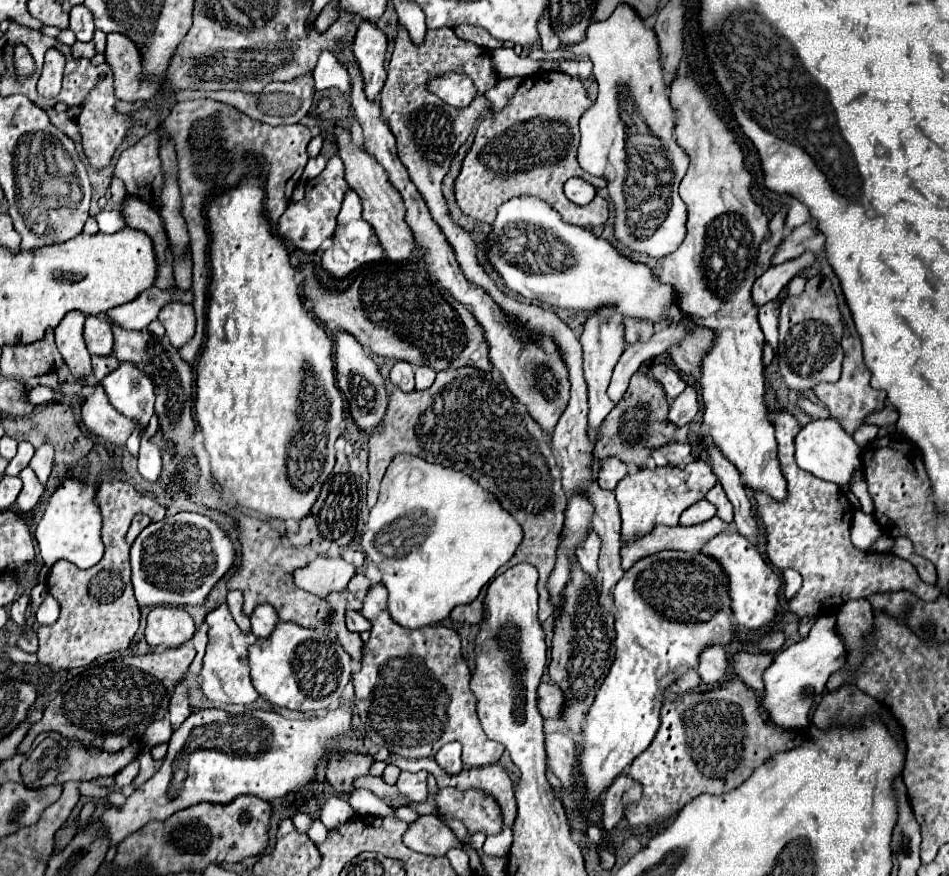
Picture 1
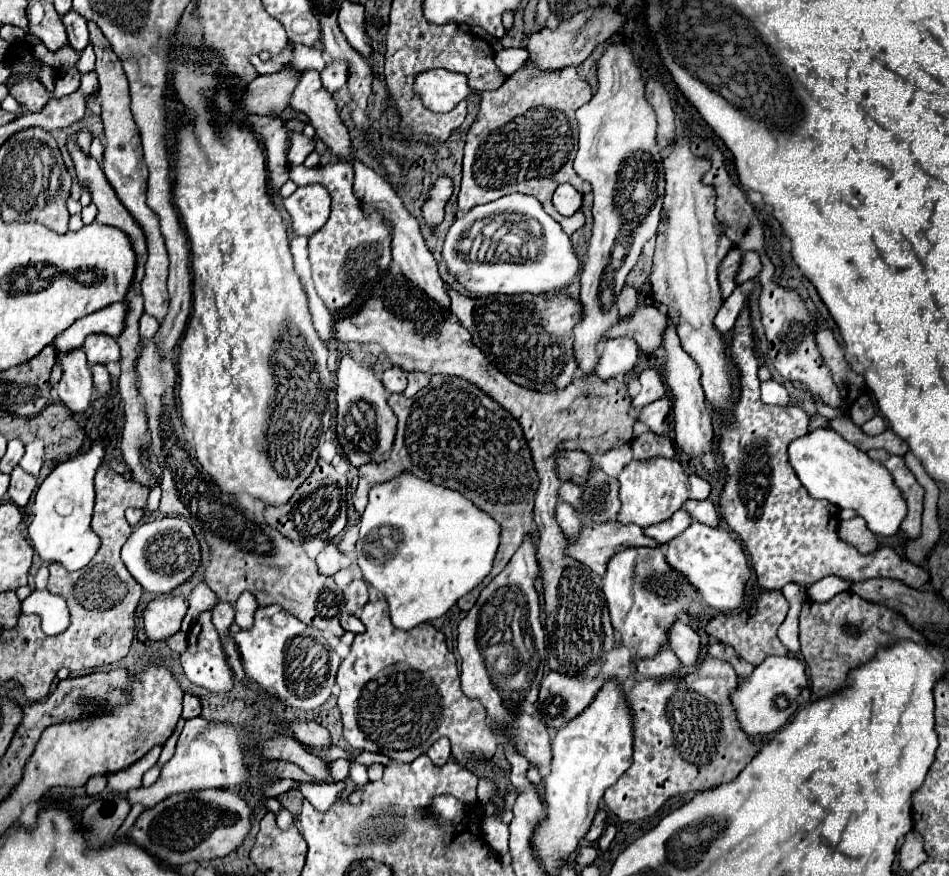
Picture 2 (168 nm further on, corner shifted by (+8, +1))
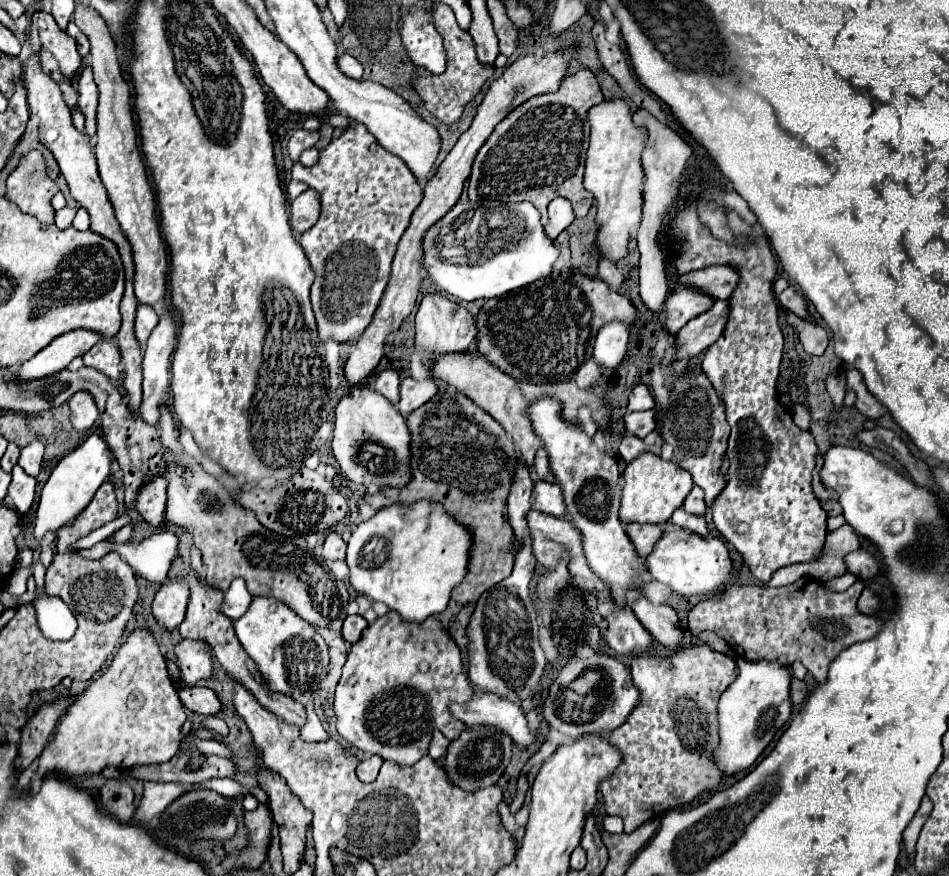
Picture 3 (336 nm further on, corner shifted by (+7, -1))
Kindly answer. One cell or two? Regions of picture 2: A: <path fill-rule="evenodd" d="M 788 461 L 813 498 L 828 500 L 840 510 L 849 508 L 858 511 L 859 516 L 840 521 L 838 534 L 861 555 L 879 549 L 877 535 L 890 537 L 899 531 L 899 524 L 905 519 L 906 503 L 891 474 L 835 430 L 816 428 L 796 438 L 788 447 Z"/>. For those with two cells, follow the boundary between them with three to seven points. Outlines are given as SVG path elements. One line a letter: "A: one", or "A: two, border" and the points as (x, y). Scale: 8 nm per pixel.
A: two, border (859, 516), (867, 526), (876, 535)

